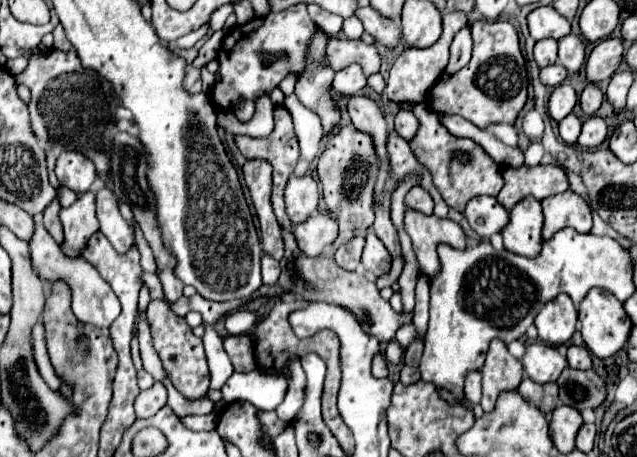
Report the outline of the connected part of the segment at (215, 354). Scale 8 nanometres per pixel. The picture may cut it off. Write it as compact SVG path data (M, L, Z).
M202 322L204 326L204 348L206 348L206 356L208 356L208 366L210 366L210 374L212 374L212 384L210 388L218 390L226 378L234 372L232 368L232 362L228 358L228 354L224 352L222 348L222 338L216 334L214 326L208 324L208 322Z

